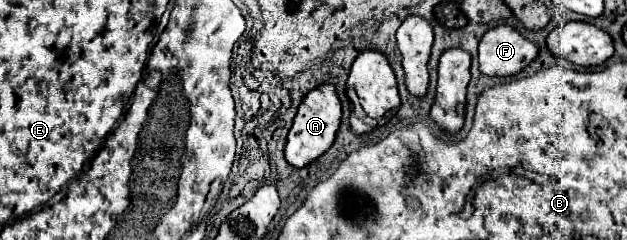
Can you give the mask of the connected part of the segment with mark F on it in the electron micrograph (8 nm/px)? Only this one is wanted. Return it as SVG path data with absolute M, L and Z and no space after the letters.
M514 26L490 28L478 46L480 72L488 76L514 76L538 56L538 46Z

